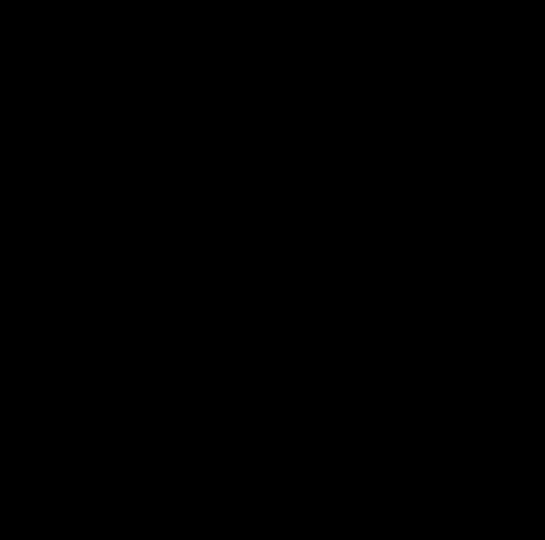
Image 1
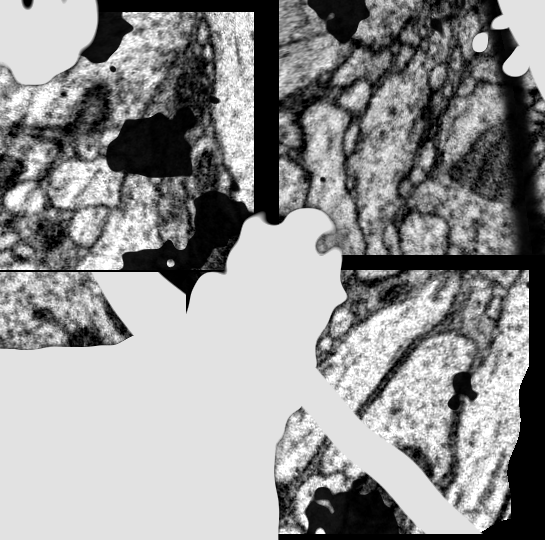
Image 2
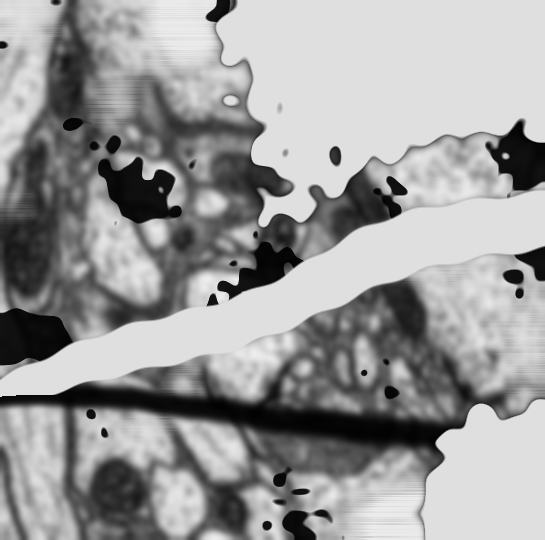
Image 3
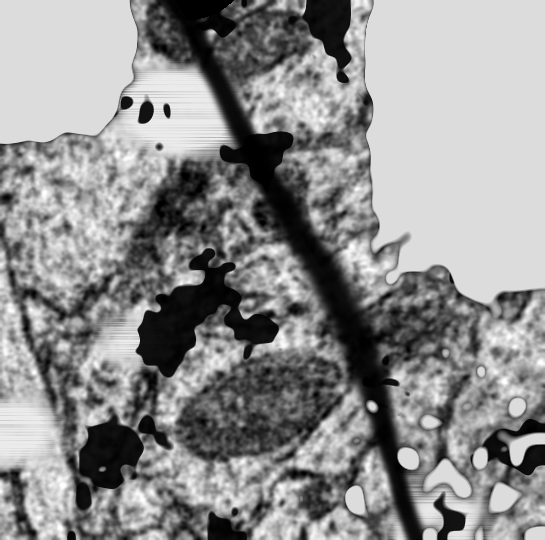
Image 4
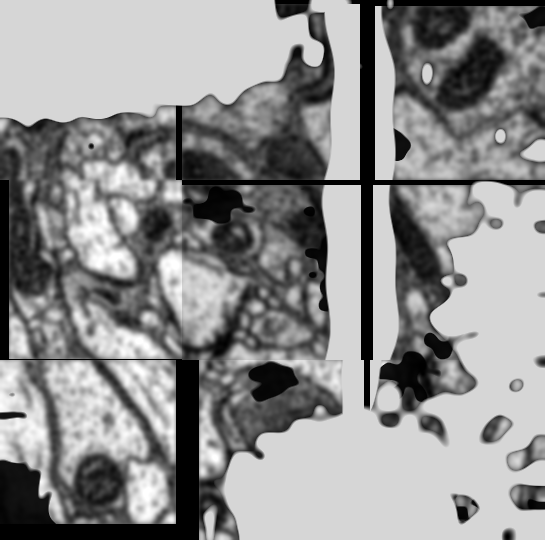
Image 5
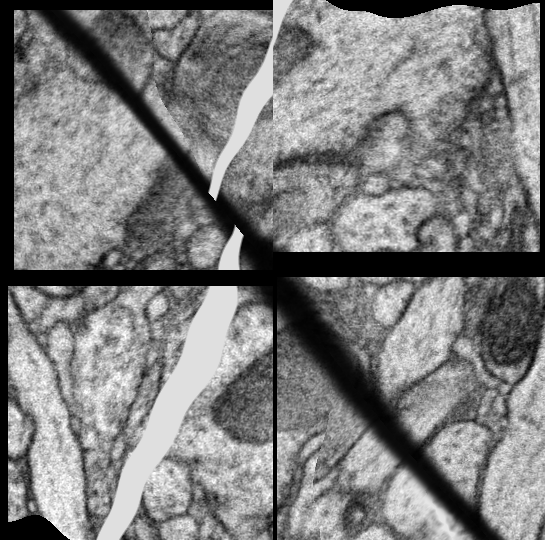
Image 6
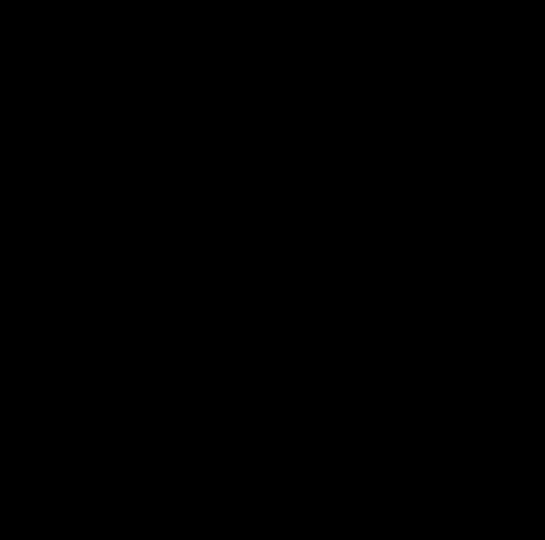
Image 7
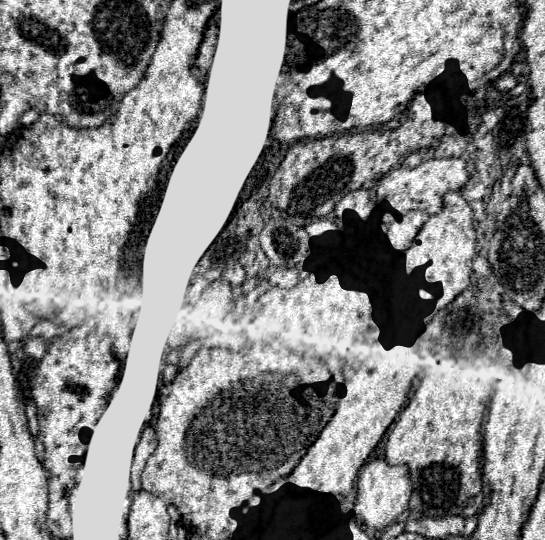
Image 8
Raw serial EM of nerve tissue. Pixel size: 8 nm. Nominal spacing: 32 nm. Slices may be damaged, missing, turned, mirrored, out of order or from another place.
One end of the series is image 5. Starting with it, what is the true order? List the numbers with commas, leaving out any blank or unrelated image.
5, 2, 3, 6, 4, 8

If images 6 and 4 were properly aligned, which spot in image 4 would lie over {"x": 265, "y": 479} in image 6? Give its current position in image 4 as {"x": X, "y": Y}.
{"x": 233, "y": 491}

